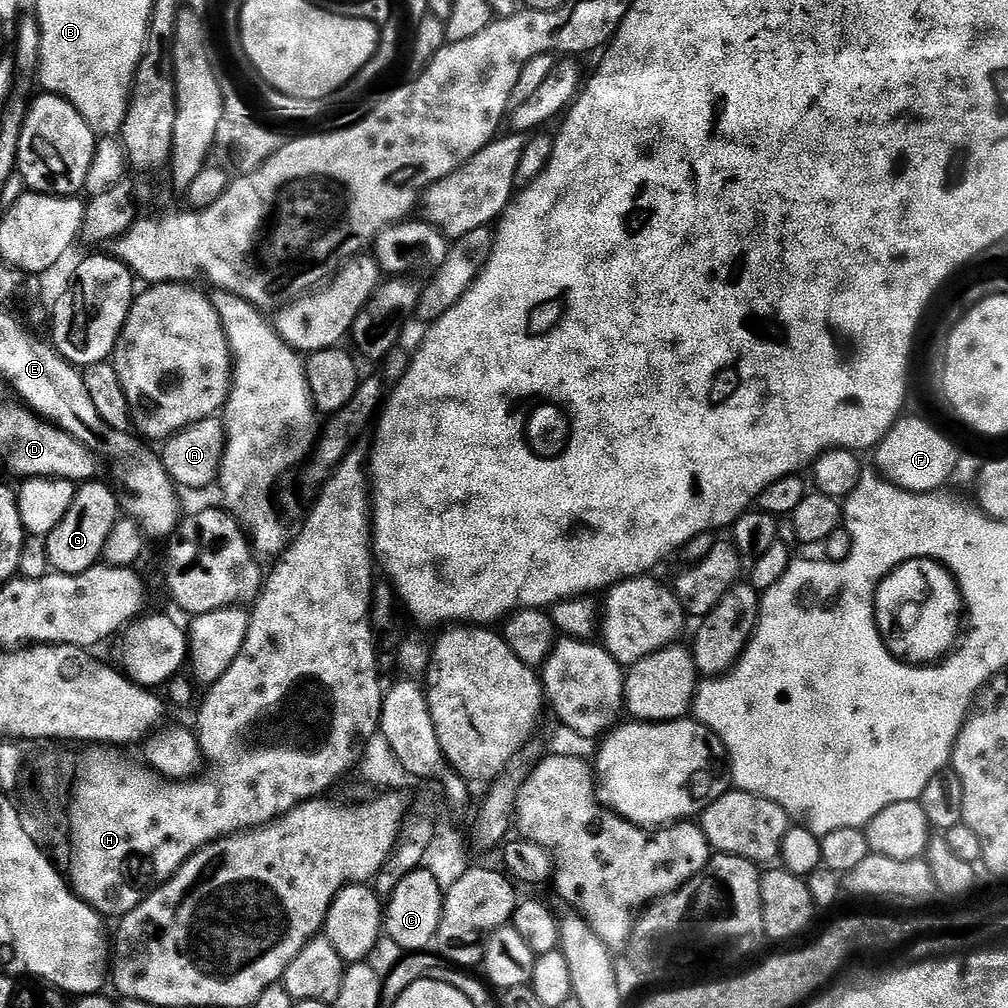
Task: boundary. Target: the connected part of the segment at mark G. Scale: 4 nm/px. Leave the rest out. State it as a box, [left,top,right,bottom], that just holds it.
[46,482,118,574]

